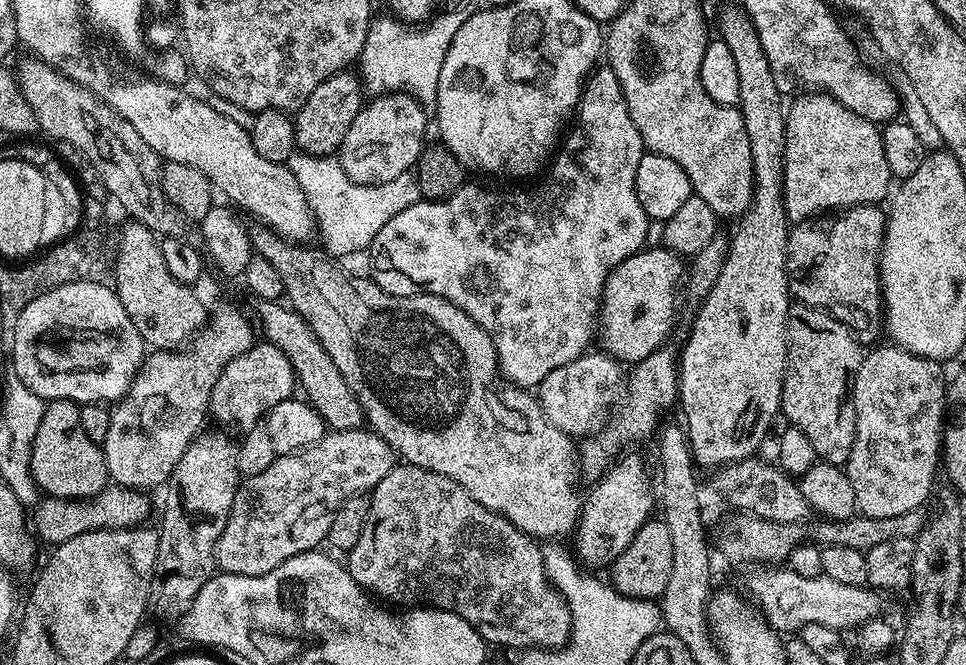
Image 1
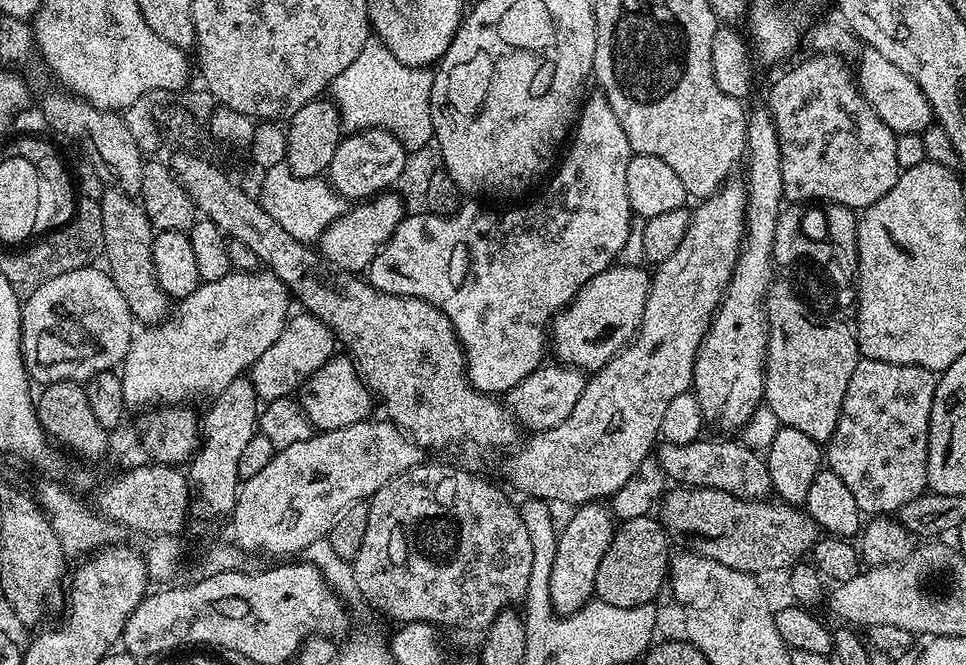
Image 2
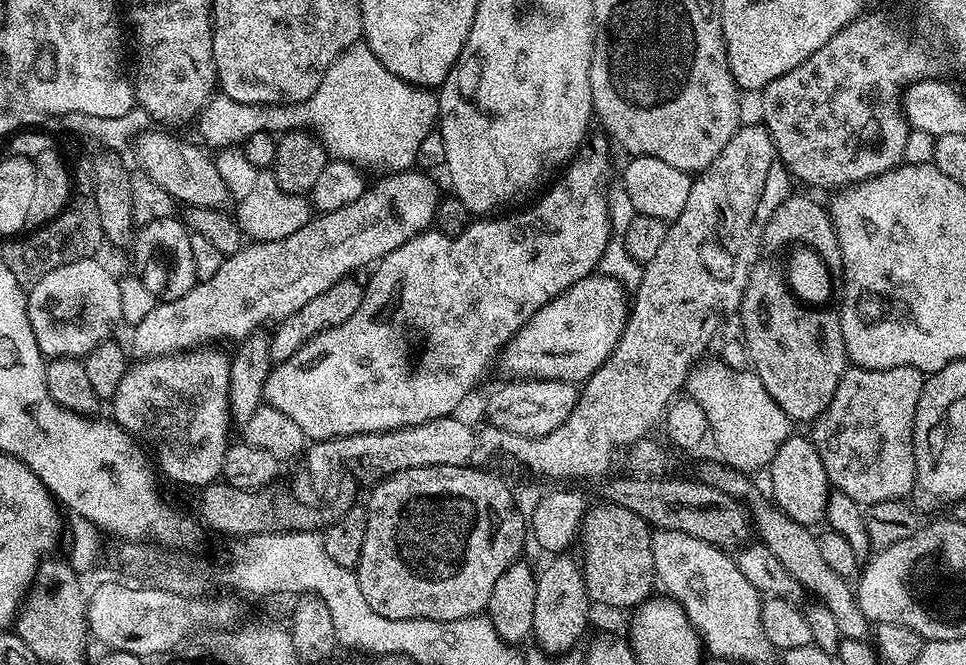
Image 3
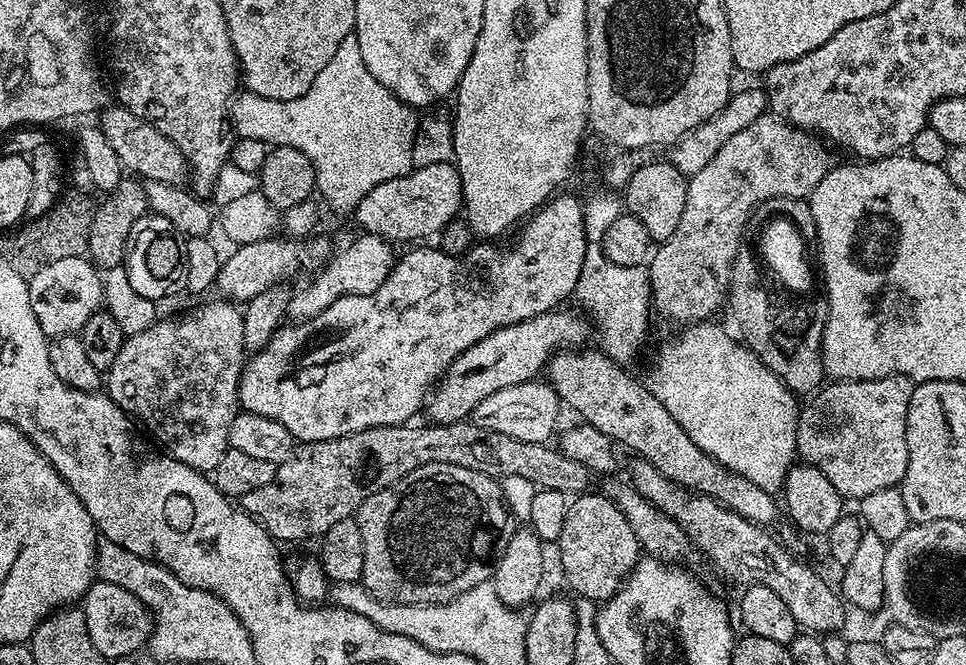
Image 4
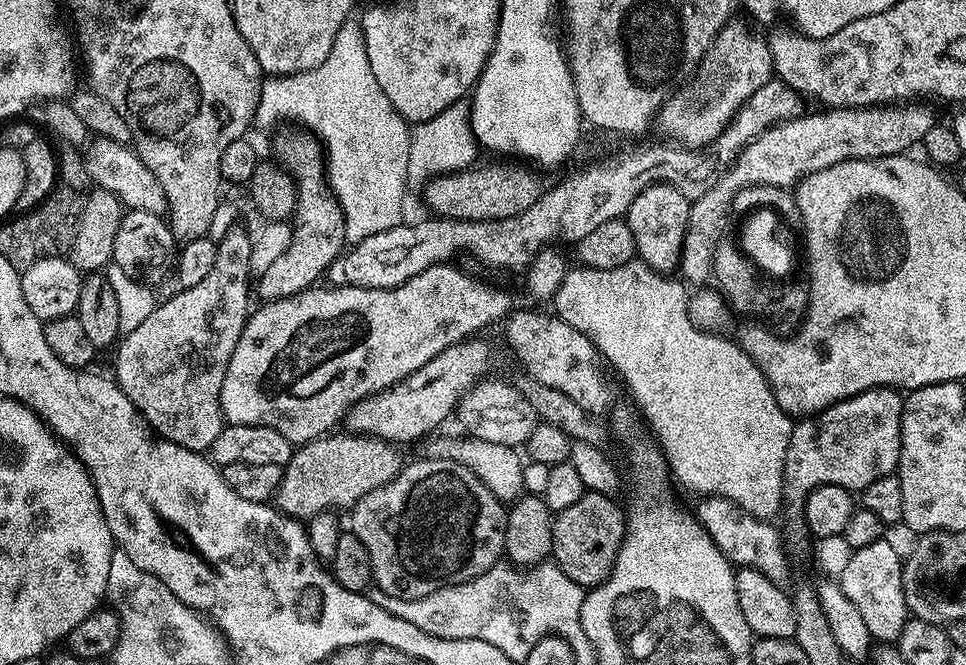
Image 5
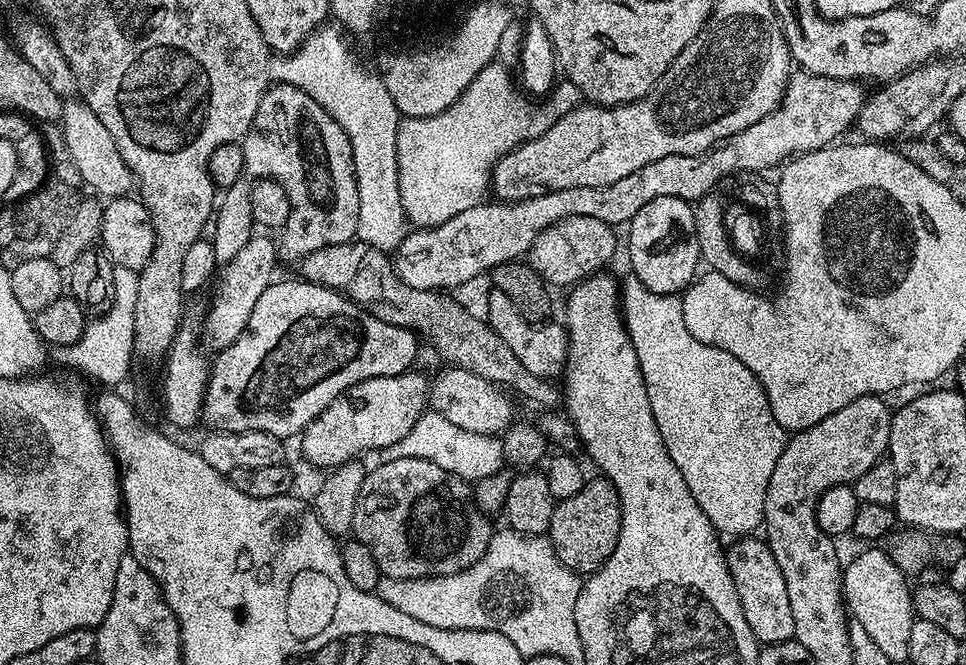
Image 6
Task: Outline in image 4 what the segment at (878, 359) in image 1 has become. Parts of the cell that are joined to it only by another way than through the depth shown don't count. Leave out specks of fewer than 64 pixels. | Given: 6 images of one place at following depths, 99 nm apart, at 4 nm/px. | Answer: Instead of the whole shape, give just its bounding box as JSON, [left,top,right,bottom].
[796,376,913,502]

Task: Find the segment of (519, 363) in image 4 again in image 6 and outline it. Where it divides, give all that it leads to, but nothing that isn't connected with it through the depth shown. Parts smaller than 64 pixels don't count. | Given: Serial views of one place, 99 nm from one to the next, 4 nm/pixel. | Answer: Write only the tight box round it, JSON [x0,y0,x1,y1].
[299,370,430,470]

